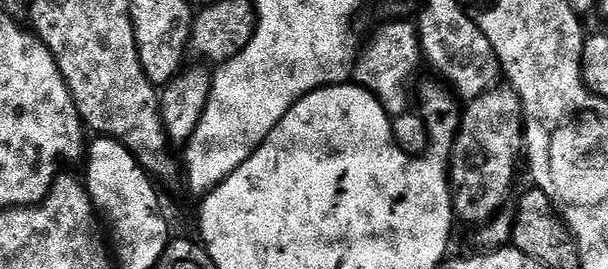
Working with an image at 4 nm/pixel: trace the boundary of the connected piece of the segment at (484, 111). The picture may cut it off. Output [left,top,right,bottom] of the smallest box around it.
[448,86,524,226]

